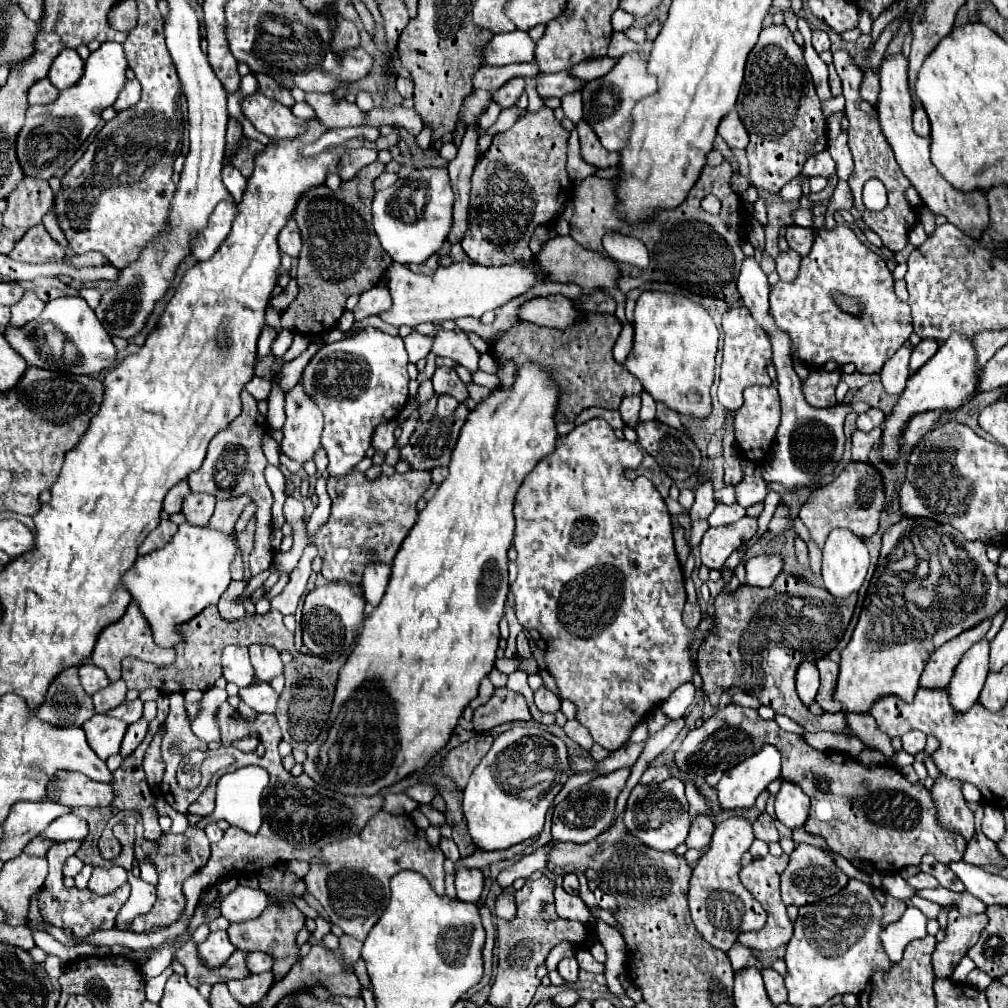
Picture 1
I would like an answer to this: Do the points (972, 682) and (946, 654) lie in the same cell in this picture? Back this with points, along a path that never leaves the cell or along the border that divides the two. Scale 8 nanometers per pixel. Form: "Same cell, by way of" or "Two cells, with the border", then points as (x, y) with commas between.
Two cells, with the border (946, 689), (963, 655), (976, 642), (982, 641), (985, 638)

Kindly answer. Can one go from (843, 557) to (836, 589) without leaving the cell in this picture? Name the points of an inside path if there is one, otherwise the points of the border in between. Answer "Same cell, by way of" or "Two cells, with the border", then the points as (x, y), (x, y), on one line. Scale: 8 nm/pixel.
Same cell, by way of (848, 572)

